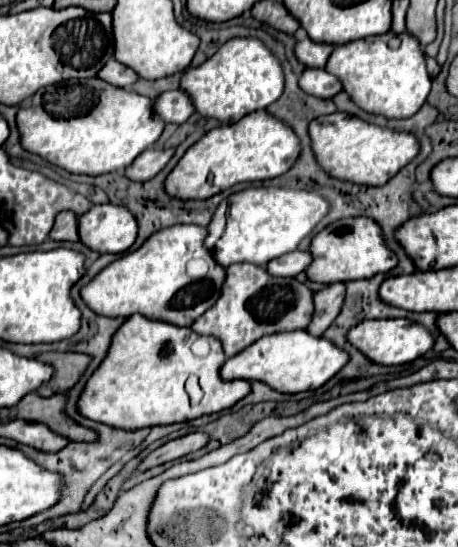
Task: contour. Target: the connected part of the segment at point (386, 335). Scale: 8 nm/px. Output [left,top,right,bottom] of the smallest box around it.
[348,320,434,366]

